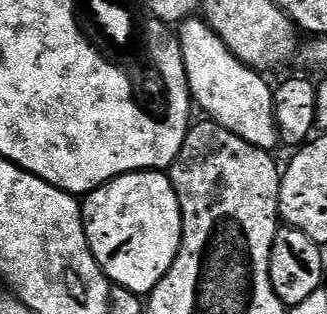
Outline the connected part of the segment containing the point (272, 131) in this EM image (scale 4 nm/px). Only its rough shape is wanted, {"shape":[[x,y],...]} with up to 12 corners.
{"shape":[[202,18],[177,35],[206,119],[280,147],[275,94]]}

